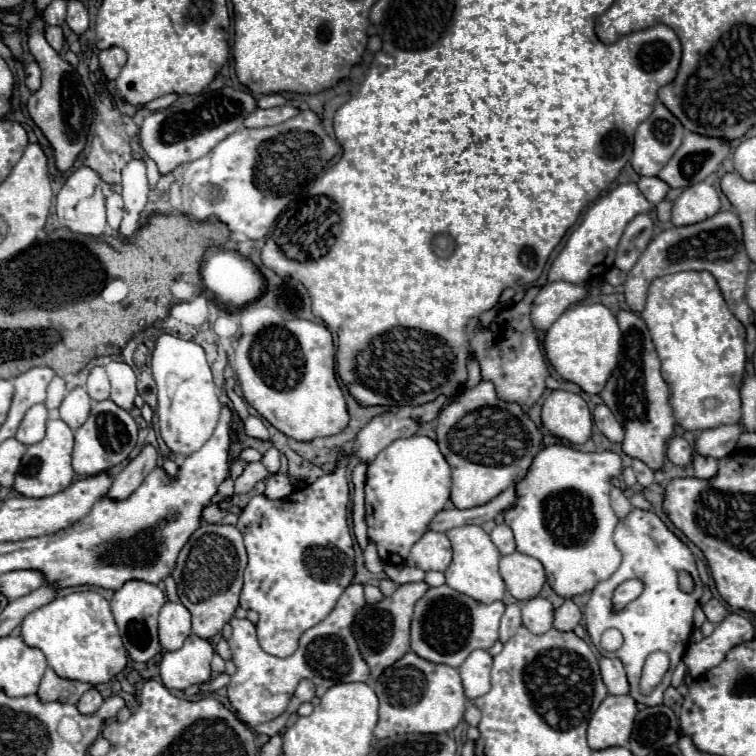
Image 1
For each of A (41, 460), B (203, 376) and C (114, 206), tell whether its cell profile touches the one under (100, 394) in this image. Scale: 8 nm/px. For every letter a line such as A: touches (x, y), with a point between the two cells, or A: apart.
A: apart
B: apart
C: apart

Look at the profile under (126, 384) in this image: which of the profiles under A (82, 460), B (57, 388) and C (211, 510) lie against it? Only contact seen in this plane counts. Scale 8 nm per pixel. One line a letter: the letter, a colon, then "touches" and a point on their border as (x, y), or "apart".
A: touches (118, 406)
B: apart
C: apart

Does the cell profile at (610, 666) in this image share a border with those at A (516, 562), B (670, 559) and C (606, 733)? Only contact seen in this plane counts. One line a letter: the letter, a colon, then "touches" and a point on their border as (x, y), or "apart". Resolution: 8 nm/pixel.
A: apart
B: touches (623, 668)
C: touches (618, 695)

